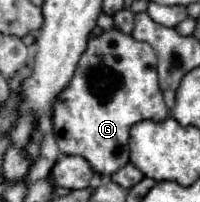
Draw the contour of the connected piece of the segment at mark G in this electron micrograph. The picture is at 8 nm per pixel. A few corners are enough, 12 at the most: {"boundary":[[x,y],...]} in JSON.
{"boundary":[[118,29],[88,41],[54,103],[62,153],[112,177],[130,127],[168,107],[154,51]]}

